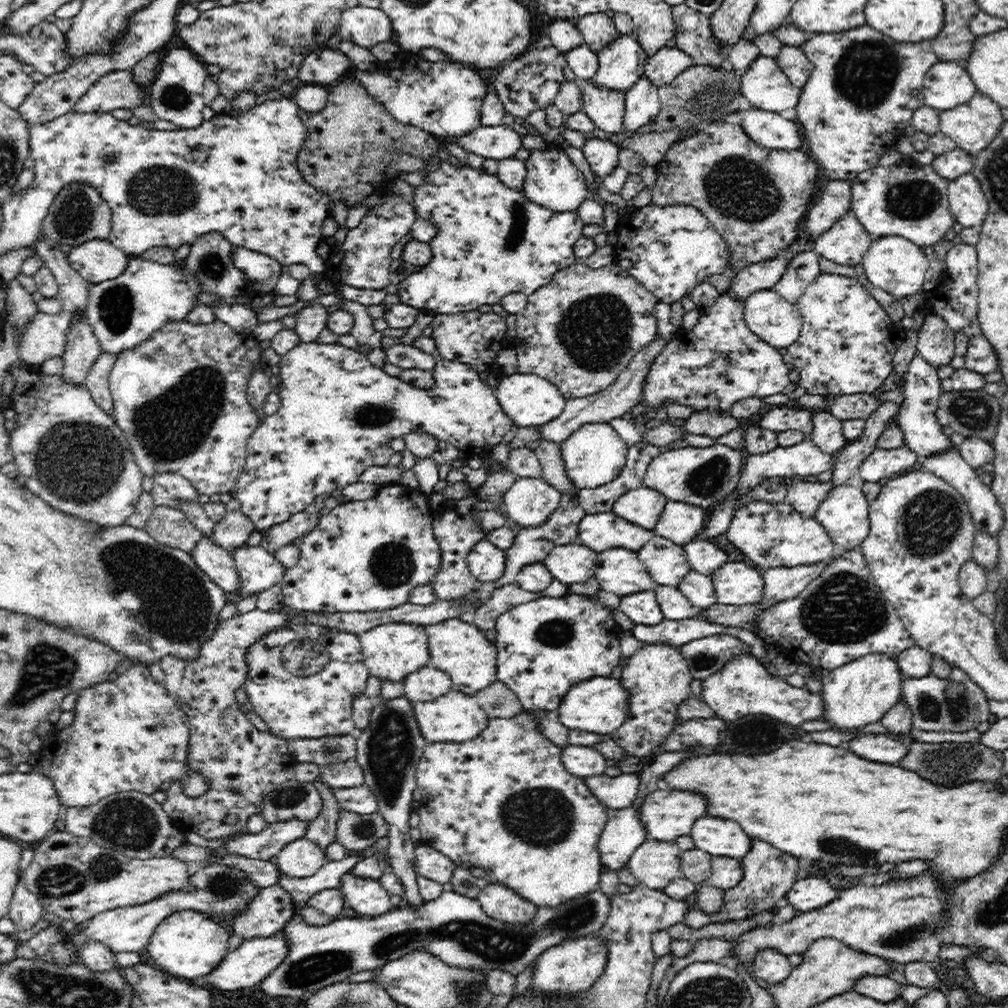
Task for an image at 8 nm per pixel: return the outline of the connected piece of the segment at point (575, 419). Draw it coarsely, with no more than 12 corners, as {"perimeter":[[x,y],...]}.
{"perimeter":[[657,333],[616,380],[567,399],[537,426],[561,445],[581,426],[610,423],[644,403],[646,377],[666,339]]}

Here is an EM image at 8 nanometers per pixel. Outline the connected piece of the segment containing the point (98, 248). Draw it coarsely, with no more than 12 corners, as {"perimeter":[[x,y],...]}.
{"perimeter":[[109,239],[72,247],[66,261],[95,285],[118,278],[131,257]]}

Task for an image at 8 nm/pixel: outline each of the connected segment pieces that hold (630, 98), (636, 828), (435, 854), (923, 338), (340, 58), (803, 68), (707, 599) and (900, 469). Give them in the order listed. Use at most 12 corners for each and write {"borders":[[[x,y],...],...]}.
{"borders":[[[642,74],[624,91],[625,130],[659,113],[658,89]],[[641,804],[614,809],[600,835],[601,868],[619,872],[647,840]],[[430,845],[415,848],[418,875],[451,882],[453,860]],[[921,314],[917,352],[934,369],[951,365],[955,333]],[[338,48],[306,56],[296,79],[302,84],[332,84],[350,65]],[[784,45],[776,59],[803,89],[813,69],[803,49]],[[691,570],[677,588],[693,605],[717,603],[711,576]],[[908,447],[878,448],[857,472],[864,482],[910,471],[918,455]]]}

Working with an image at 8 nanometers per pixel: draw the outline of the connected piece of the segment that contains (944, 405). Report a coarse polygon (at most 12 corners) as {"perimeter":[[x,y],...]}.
{"perimeter":[[942,392],[936,420],[964,437],[992,441],[999,398]]}

